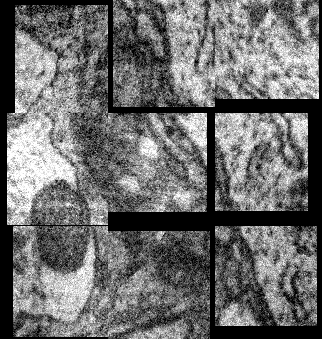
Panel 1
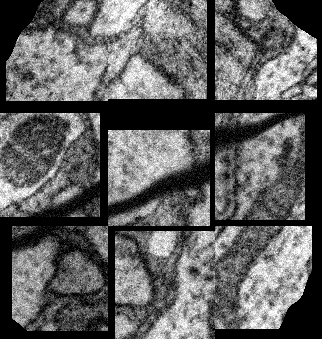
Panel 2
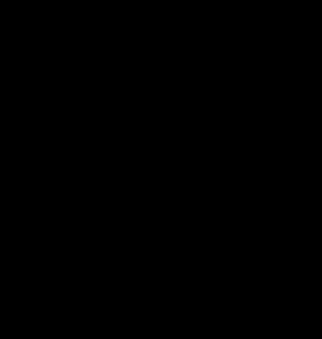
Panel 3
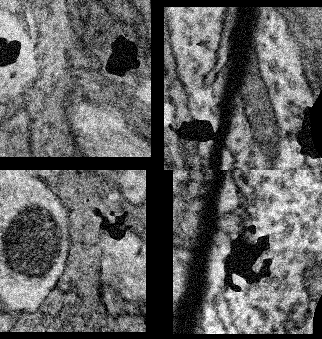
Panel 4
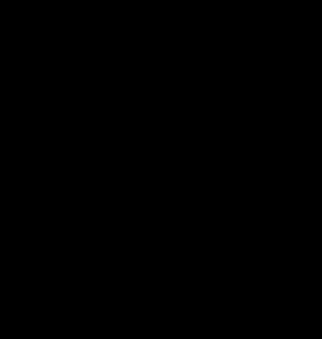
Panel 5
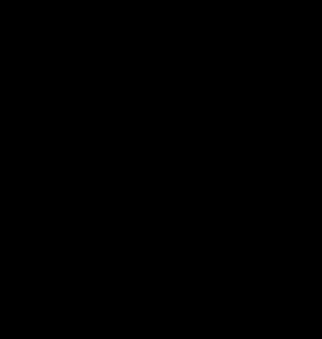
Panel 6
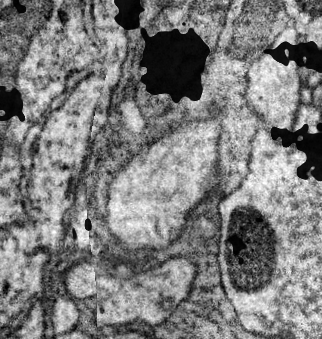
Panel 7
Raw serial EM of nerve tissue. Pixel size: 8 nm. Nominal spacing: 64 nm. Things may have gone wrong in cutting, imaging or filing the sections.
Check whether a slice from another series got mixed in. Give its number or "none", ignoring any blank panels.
none

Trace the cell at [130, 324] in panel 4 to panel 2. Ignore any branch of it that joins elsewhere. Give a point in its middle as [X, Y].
[78, 274]

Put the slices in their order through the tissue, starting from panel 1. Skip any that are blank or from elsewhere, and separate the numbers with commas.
1, 4, 7, 2

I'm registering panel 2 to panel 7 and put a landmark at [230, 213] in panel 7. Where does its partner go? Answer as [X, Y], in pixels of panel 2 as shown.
[72, 131]

